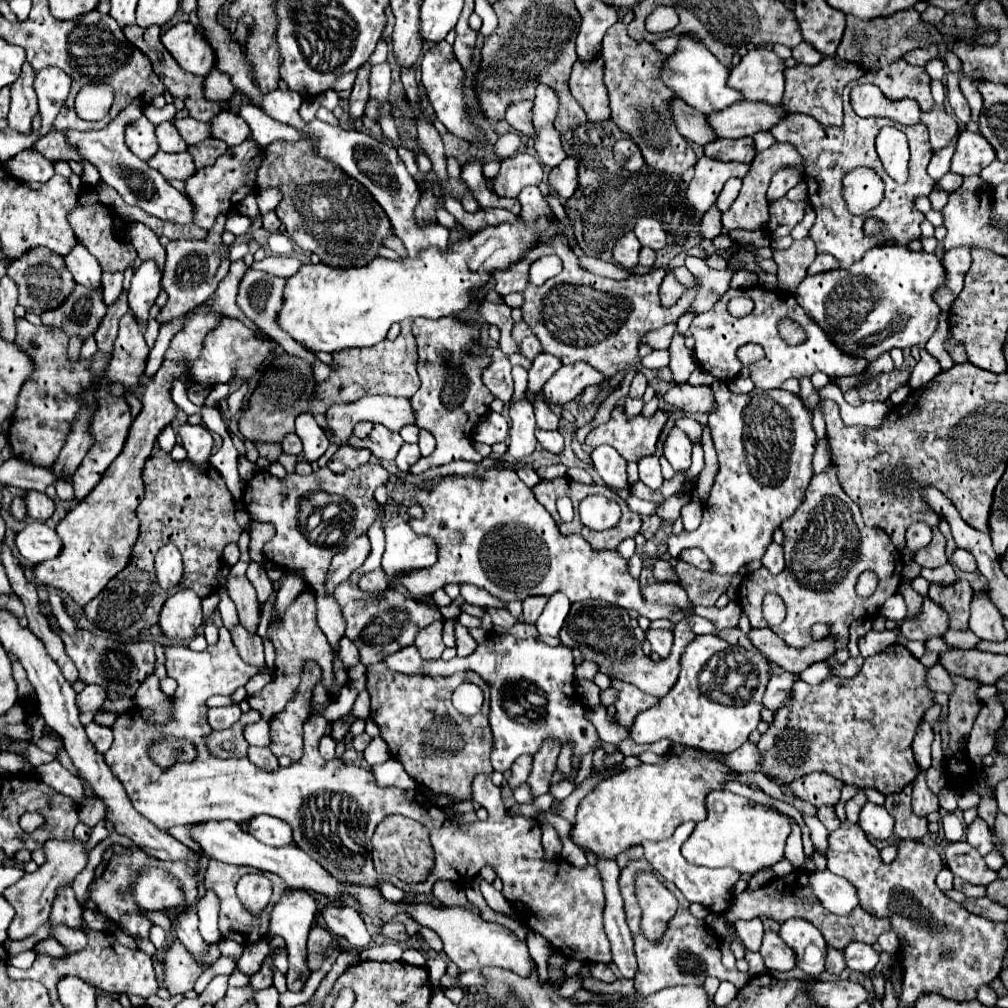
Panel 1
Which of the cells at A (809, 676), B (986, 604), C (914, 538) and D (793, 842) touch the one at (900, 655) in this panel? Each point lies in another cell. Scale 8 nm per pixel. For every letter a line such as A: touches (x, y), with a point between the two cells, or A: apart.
A: touches (815, 684)
B: apart
C: apart
D: apart

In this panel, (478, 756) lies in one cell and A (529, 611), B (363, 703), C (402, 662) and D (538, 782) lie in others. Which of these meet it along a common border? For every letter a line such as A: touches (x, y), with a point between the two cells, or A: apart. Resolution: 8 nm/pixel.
A: apart
B: touches (370, 701)
C: touches (397, 670)
D: apart

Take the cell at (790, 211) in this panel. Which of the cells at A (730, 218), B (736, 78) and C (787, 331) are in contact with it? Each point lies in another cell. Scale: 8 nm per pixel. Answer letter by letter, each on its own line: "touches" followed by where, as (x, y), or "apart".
A: touches (768, 211)
B: apart
C: apart

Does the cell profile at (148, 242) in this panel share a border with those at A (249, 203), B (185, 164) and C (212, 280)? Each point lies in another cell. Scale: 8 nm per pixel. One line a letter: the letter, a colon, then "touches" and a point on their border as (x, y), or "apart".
A: apart
B: apart
C: touches (166, 258)

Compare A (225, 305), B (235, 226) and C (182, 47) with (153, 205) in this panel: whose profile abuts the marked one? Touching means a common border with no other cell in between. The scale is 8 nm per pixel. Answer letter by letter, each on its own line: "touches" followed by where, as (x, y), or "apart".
A: apart
B: apart
C: apart

